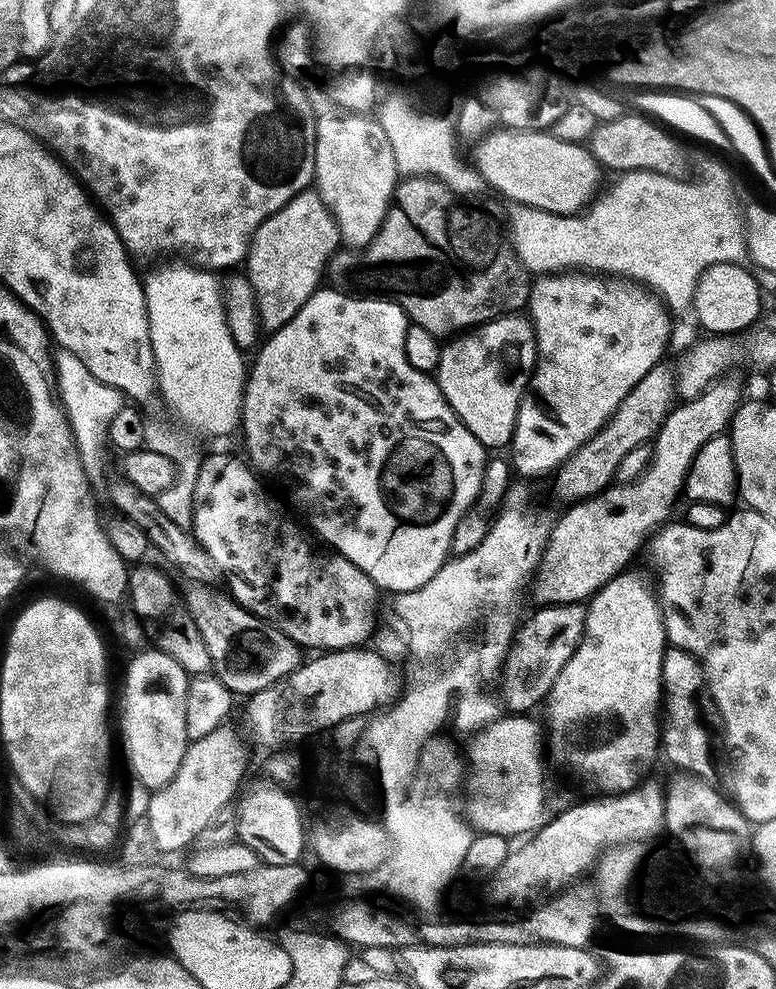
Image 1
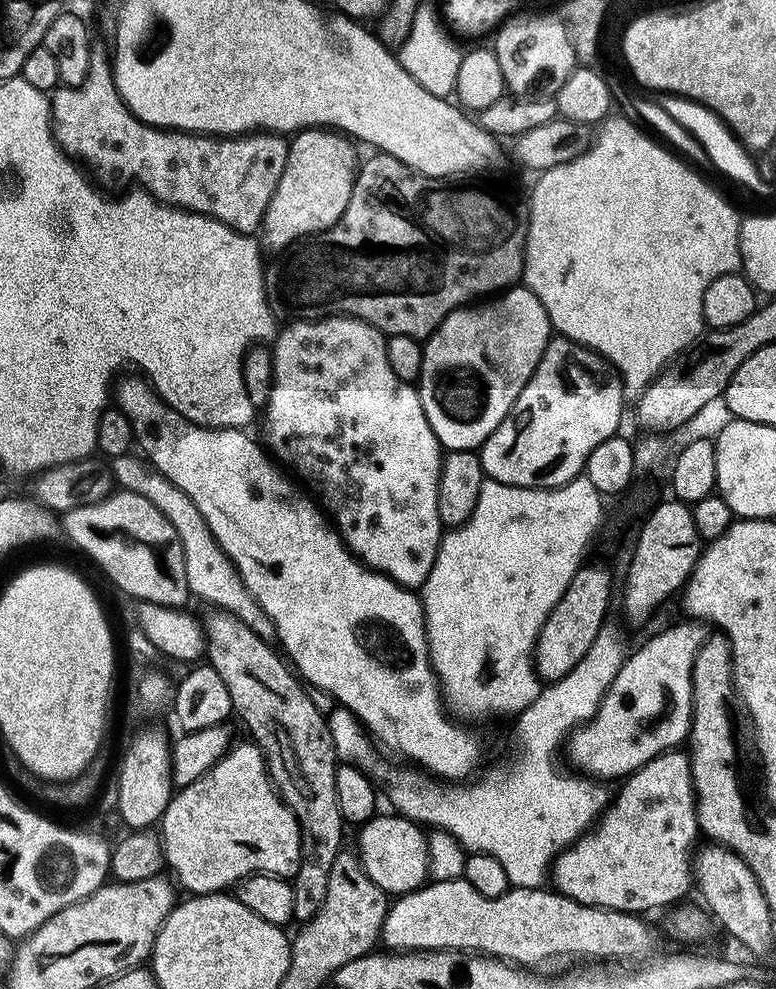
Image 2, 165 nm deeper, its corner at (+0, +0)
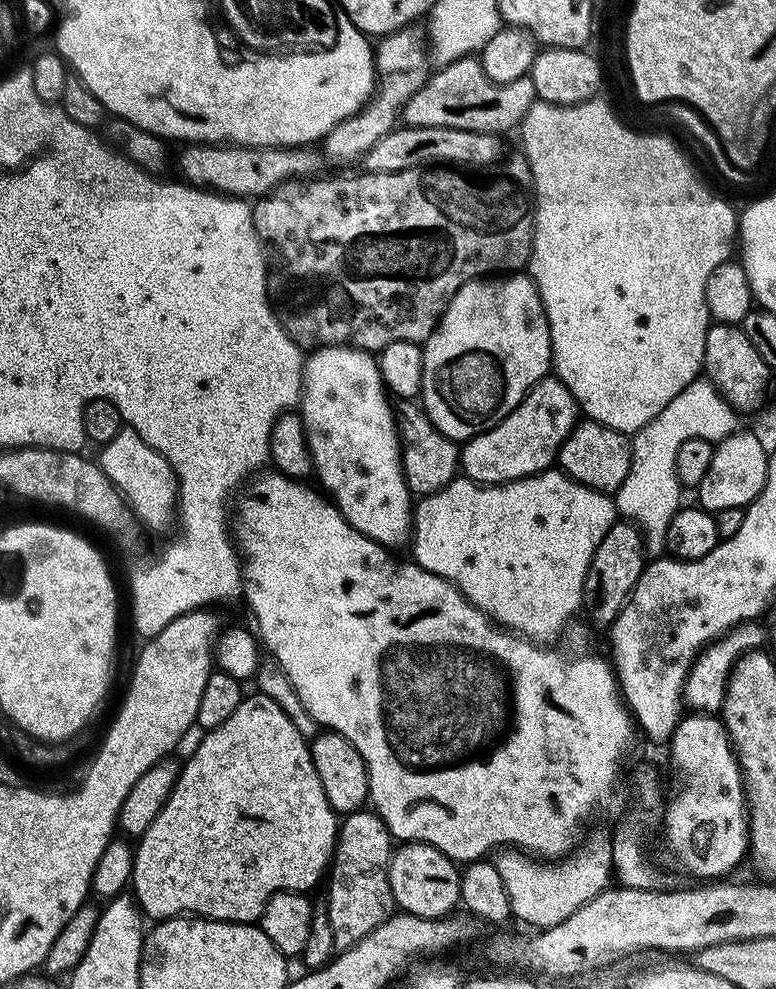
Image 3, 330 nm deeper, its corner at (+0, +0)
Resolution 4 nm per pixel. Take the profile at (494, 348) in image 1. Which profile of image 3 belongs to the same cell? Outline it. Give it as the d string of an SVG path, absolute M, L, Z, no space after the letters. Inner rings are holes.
M504 274L499 278L468 280L452 295L436 331L422 345L422 382L419 399L430 422L446 438L463 442L502 422L524 400L527 392L552 368L550 326L528 274Z

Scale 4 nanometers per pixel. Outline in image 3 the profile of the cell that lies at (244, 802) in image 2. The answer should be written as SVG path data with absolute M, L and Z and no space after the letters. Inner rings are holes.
M261 694L245 695L236 710L217 728L205 731L200 745L192 752L192 757L182 764L179 776L169 798L161 808L161 812L154 818L143 836L139 837L132 857L131 891L134 899L145 917L153 916L153 921L171 920L173 916L181 914L196 914L200 908L200 880L204 883L204 900L214 907L220 908L219 915L230 918L233 924L253 923L262 914L266 902L276 892L307 893L320 879L326 876L326 869L330 864L330 854L336 850L336 834L338 831L337 813L325 811L324 824L320 821L320 804L322 808L322 793L319 789L320 779L318 770L314 770L312 749L309 741L298 732L297 727L283 712L281 706L274 702L274 698Z

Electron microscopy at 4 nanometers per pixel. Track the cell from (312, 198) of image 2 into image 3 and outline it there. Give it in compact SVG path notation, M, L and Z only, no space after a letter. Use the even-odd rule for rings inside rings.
M405 27L398 32L383 37L375 45L376 75L383 79L379 81L378 91L373 95L367 106L361 108L355 116L346 118L338 126L334 126L332 131L324 137L322 152L329 161L356 159L356 161L359 161L367 156L368 151L385 134L397 127L398 117L401 115L404 105L428 79L430 75L430 56L426 51L426 44L421 33L419 36L418 33L412 31L411 27Z

